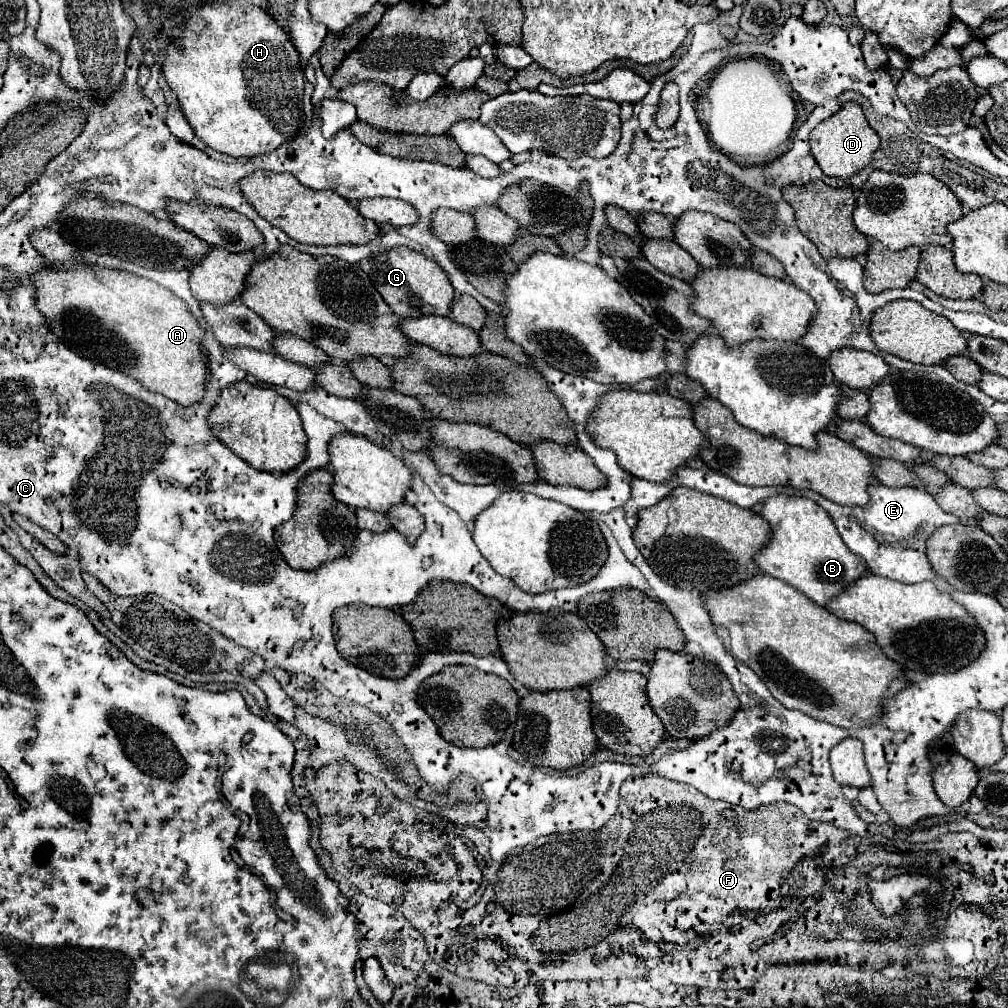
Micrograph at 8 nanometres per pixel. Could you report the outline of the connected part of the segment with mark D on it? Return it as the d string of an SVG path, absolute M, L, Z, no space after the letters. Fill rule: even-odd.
M847 102L837 114L833 114L829 120L821 122L811 132L811 154L813 154L813 158L821 166L823 174L835 176L835 178L855 176L865 166L869 166L877 146L879 146L879 136L869 128L861 106L857 106L855 102Z

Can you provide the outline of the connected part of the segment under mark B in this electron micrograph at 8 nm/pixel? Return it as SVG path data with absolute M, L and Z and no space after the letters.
M773 496L761 506L761 516L771 524L773 536L769 544L757 552L757 566L765 574L799 588L815 604L825 606L867 572L865 560L845 546L831 516L813 500Z

